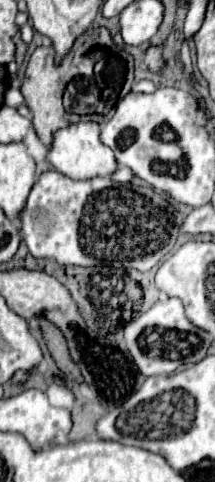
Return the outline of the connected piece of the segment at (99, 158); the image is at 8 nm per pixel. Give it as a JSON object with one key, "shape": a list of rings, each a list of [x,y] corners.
{"shape":[[[80,121],[80,123],[68,125],[66,129],[60,129],[60,133],[56,133],[54,137],[52,149],[48,151],[48,161],[56,171],[72,179],[92,179],[98,175],[110,177],[112,173],[118,171],[118,161],[114,157],[114,151],[100,141],[100,125],[94,121],[88,121],[88,123]]]}

